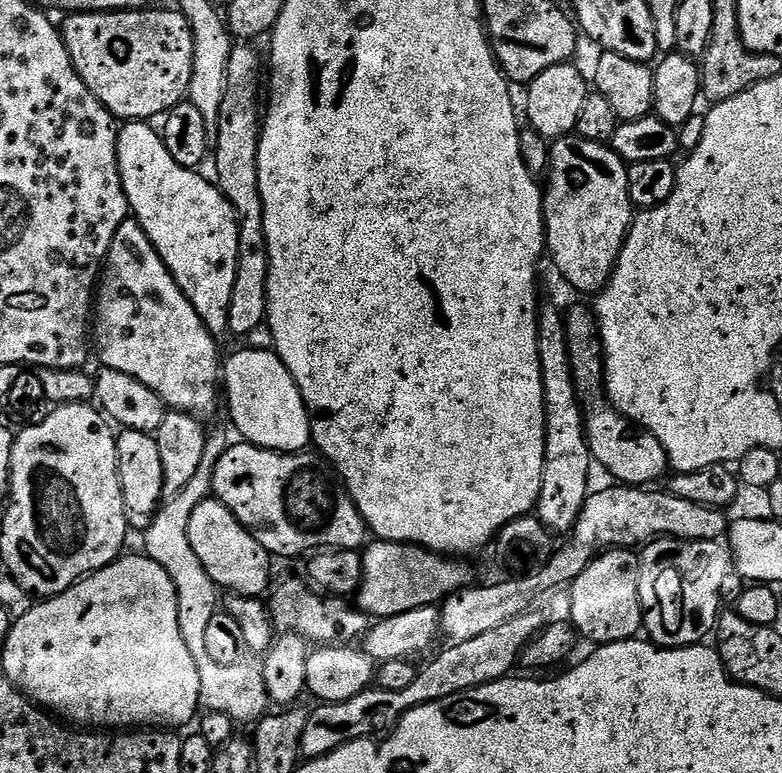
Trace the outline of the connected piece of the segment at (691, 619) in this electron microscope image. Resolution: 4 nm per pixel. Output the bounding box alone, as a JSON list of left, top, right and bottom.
[639,537,732,648]

